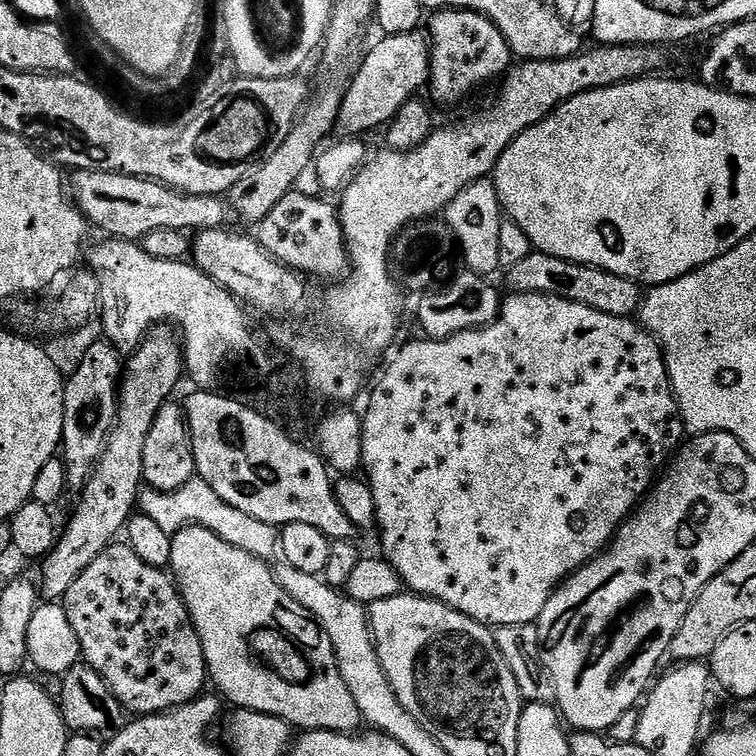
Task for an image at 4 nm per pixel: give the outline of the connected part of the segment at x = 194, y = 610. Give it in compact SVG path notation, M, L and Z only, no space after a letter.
M189 524L187 528L178 530L172 536L172 549L170 550L170 575L180 590L180 597L184 599L189 614L192 616L192 625L196 627L198 638L202 642L202 650L206 658L206 666L211 683L216 683L215 691L225 701L228 700L237 709L249 708L262 714L270 714L282 718L293 729L307 730L310 732L346 732L355 733L359 724L362 724L362 717L354 702L354 694L350 694L350 686L346 686L342 674L336 665L334 646L330 638L320 628L320 623L299 604L281 584L276 581L276 575L272 573L272 567L250 554L246 550L240 550L238 546L232 546L230 542L224 542L218 534L206 530L197 524Z

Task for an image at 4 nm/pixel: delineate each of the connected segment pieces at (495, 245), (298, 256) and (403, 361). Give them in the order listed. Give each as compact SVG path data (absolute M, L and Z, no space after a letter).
M491 179L474 180L468 187L464 188L454 199L448 203L446 209L446 219L450 230L456 235L459 255L465 260L467 271L477 272L485 278L491 277L491 272L496 272L500 268L500 243L504 240L504 224L506 217L500 207L498 190Z
M300 191L288 192L286 198L282 198L282 202L278 202L278 206L255 225L256 241L287 268L309 277L317 276L320 280L343 282L348 279L353 266L337 209L308 192Z
M513 291L511 295L503 297L500 312L492 324L459 332L445 340L419 338L410 341L389 362L368 400L368 409L362 412L360 462L374 494L376 528L384 547L383 559L398 570L409 593L440 600L493 630L539 621L546 602L550 602L561 583L612 543L620 525L647 497L658 473L669 463L686 436L684 419L680 416L666 370L664 351L647 328L635 319L602 314L585 304L545 296L543 292Z

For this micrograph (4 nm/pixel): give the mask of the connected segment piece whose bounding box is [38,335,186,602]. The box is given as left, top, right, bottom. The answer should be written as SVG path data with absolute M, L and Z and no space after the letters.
M151 336L127 357L120 381L120 413L116 415L116 425L108 435L108 444L90 482L79 493L80 501L72 521L65 528L63 525L55 549L43 557L44 577L41 575L38 583L45 601L63 601L82 570L108 549L119 532L121 535L127 529L128 519L137 511L144 484L142 450L146 446L146 434L150 434L158 410L173 399L172 391L186 372L181 341L172 336Z

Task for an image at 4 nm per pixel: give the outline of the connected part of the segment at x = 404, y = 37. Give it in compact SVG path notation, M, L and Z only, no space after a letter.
M417 30L410 34L398 34L397 36L384 36L380 41L369 47L363 53L362 59L352 74L347 88L344 90L342 106L338 110L335 131L344 138L360 138L363 132L372 132L375 128L383 129L402 110L407 100L417 95L419 88L423 89L430 79L432 57L430 55L430 44L424 41L423 31Z

